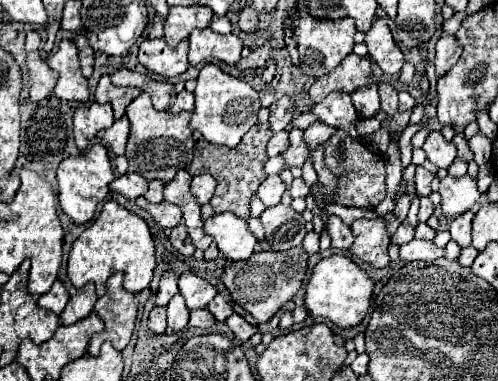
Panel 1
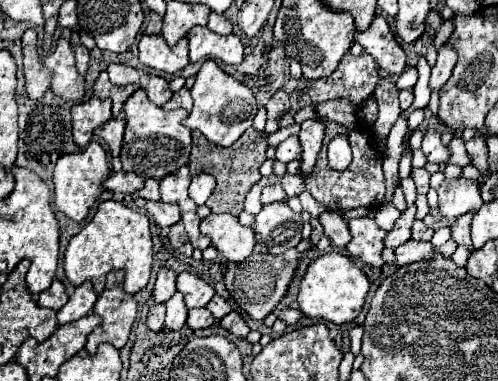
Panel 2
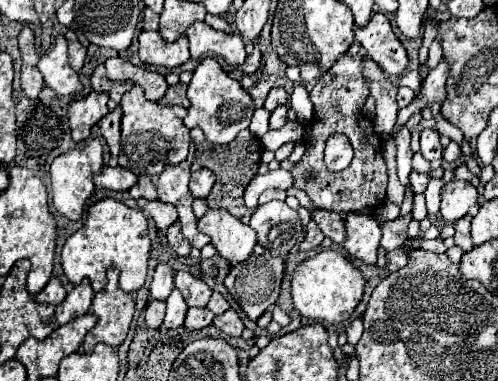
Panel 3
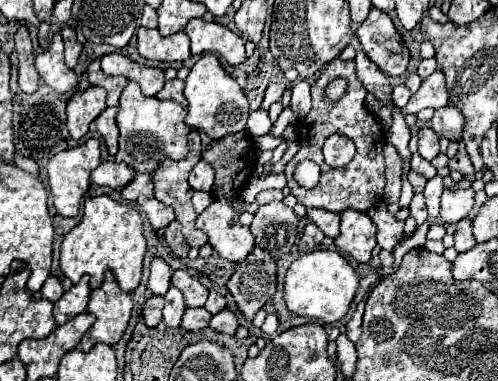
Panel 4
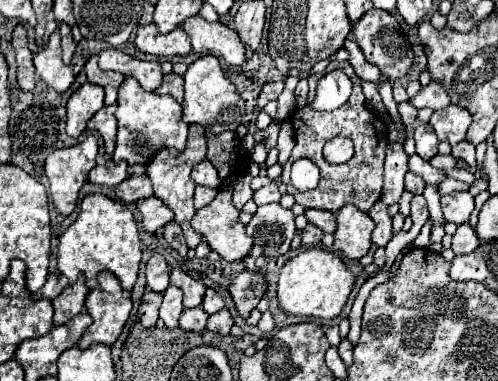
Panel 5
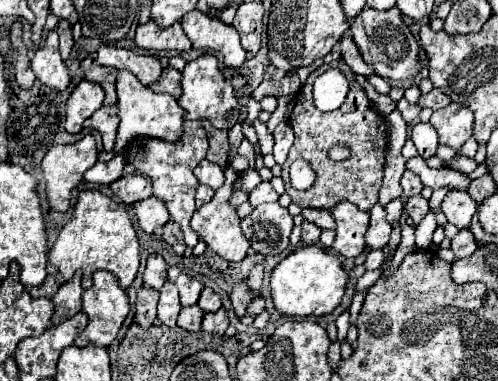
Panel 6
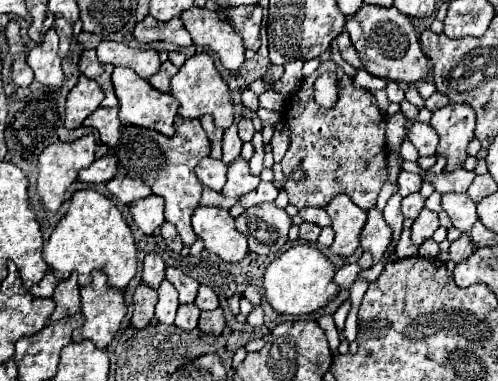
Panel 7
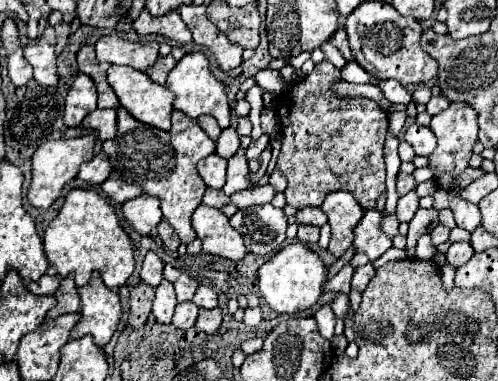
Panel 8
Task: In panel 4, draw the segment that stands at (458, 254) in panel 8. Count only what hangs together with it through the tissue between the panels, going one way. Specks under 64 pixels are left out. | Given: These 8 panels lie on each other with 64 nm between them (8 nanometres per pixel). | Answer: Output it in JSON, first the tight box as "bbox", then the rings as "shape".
{"bbox":[454,218,478,252],"shape":[[[470,218],[460,220],[456,224],[456,234],[454,234],[454,248],[456,248],[456,252],[468,252],[476,244],[478,242],[474,240],[474,234],[472,234],[472,220]]]}

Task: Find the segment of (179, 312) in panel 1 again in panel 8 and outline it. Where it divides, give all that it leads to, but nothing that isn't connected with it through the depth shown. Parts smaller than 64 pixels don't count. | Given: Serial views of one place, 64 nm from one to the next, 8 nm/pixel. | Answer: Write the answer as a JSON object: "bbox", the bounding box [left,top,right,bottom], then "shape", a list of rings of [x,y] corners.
{"bbox":[152,280,176,324],"shape":[[[162,280],[156,286],[156,296],[154,296],[154,306],[152,306],[152,316],[158,322],[168,324],[172,320],[174,308],[176,308],[176,294],[174,294],[174,286],[168,280]]]}

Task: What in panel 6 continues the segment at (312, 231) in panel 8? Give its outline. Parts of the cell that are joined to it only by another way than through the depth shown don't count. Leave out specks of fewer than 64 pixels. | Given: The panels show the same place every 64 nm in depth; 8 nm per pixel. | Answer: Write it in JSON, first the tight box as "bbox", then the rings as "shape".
{"bbox":[302,222,320,244],"shape":[[[304,222],[302,224],[302,242],[304,244],[318,244],[318,238],[320,238],[320,228],[312,222]]]}

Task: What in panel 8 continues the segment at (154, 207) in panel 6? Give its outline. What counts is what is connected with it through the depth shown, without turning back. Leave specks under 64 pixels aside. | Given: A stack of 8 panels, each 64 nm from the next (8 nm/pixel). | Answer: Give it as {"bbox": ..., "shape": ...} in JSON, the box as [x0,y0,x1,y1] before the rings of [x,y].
{"bbox":[122,194,162,236],"shape":[[[142,194],[142,196],[138,196],[138,198],[132,198],[132,200],[124,202],[124,204],[122,204],[122,214],[124,214],[126,222],[128,222],[140,236],[148,236],[150,230],[156,228],[158,222],[162,220],[160,200]]]}

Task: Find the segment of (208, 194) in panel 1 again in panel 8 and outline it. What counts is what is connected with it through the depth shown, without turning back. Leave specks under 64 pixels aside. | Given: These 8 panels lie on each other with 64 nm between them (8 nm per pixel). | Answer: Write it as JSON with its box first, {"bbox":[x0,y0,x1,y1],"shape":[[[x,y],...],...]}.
{"bbox":[198,154,228,190],"shape":[[[210,154],[198,162],[198,174],[210,188],[220,190],[226,180],[226,164],[228,164],[226,158],[218,154]]]}

